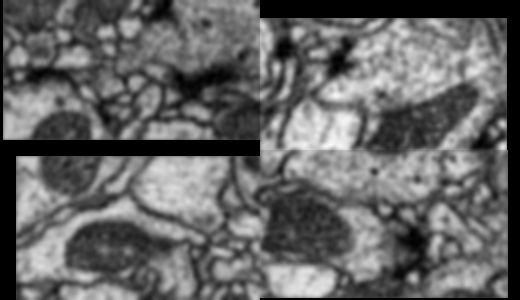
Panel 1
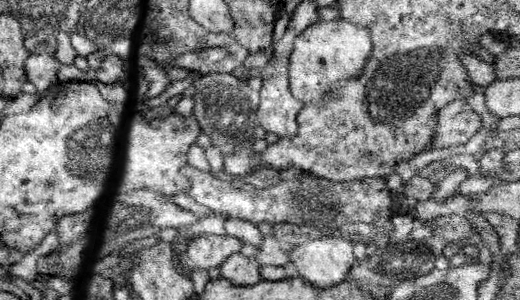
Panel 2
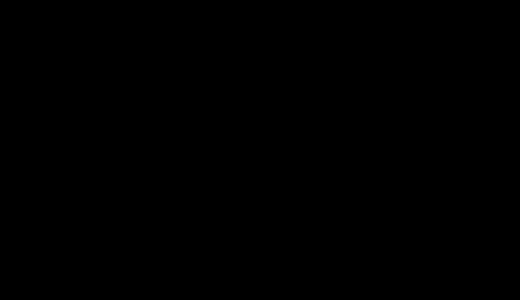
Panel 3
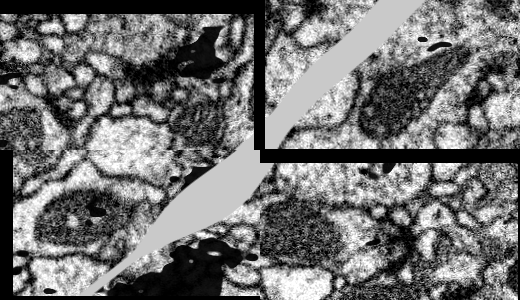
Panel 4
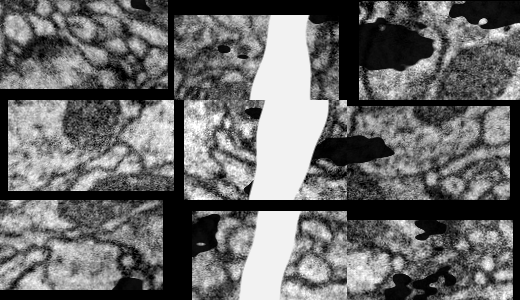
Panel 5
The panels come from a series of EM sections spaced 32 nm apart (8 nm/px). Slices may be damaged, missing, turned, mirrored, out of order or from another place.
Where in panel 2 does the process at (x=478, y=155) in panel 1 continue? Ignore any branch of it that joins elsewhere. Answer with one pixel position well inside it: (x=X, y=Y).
(x=457, y=122)

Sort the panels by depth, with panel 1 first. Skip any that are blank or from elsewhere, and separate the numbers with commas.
1, 4, 5, 2

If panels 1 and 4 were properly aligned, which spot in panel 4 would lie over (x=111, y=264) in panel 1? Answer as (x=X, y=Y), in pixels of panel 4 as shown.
(x=80, y=237)

